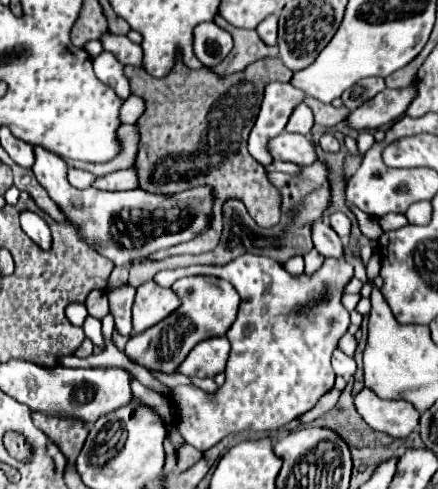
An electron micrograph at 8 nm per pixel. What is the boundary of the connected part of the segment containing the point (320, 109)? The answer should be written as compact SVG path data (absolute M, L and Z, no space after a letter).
M308 97L306 103L314 109L314 119L316 119L316 123L320 123L320 125L324 125L324 127L334 127L336 123L346 121L348 115L350 115L350 109L346 109L346 107L336 109L336 107L332 107L332 105L326 105L326 103L316 101L316 99L312 99L312 97Z

